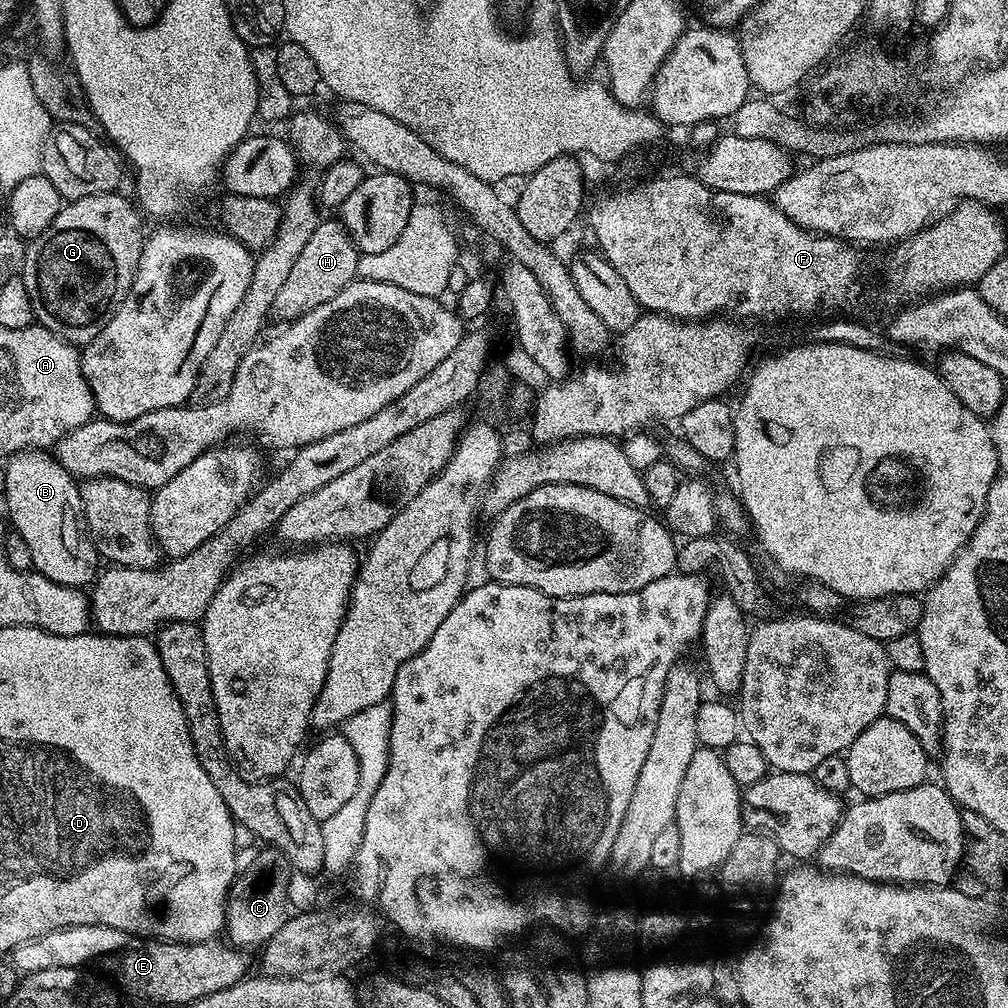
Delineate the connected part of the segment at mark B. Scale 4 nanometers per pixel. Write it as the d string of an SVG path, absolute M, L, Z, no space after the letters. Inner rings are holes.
M44 450L15 452L7 457L6 464L4 500L8 503L8 516L12 519L11 527L30 546L33 569L62 586L83 589L91 585L102 560L88 533L76 477L58 463L55 455Z

